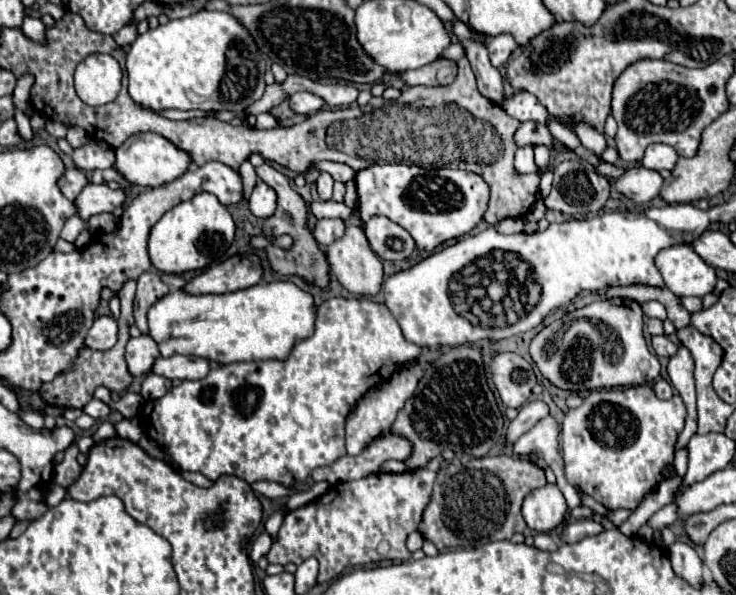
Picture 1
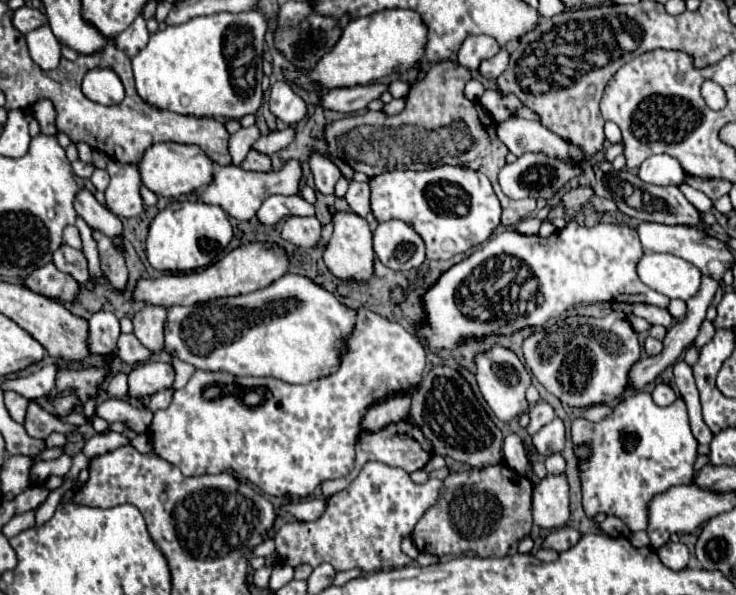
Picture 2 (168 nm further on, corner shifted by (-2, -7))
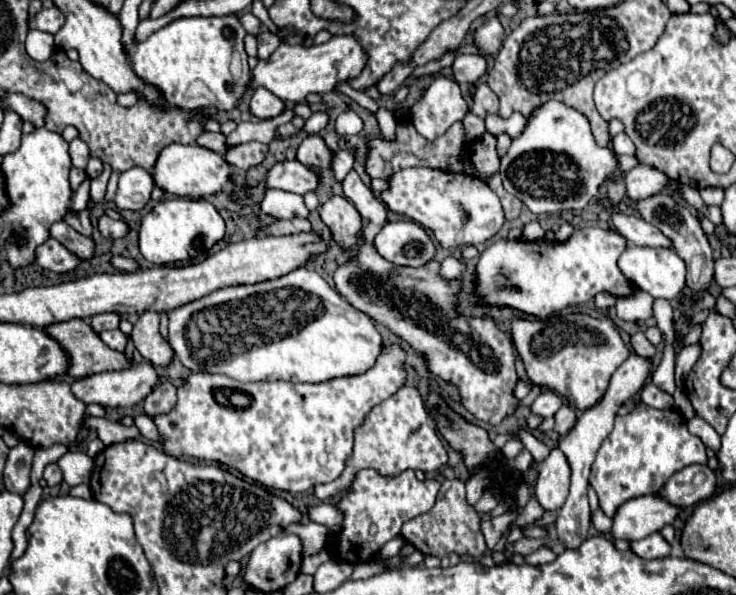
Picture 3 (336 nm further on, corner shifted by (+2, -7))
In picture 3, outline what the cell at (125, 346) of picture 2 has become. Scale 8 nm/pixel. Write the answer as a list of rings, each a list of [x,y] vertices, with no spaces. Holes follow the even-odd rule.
[[[107,330],[107,332],[99,332],[99,338],[113,350],[123,352],[125,344],[127,344],[127,336],[121,330]]]

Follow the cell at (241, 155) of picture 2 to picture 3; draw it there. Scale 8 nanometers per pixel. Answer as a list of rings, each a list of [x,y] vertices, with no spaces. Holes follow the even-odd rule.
[[[203,132],[203,134],[199,134],[199,138],[197,138],[197,144],[199,146],[205,146],[205,148],[209,148],[209,150],[213,150],[213,152],[225,152],[227,148],[225,148],[225,136],[223,134],[211,134],[211,132]]]

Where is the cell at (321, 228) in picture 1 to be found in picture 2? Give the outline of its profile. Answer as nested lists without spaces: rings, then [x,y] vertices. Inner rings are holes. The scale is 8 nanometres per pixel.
[[[291,216],[283,224],[283,238],[301,248],[313,248],[321,240],[321,222],[317,218]]]

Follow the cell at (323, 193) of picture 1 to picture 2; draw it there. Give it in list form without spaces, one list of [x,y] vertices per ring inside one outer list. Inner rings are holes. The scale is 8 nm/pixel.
[[[311,154],[311,156],[309,156],[309,164],[311,164],[313,176],[315,176],[315,188],[317,188],[321,194],[331,196],[331,194],[333,194],[333,188],[335,188],[335,184],[337,184],[337,180],[341,178],[339,168],[333,164],[331,158],[321,156],[321,154]]]

